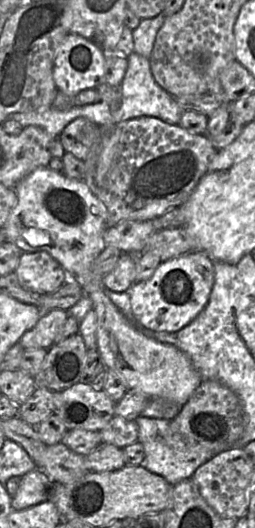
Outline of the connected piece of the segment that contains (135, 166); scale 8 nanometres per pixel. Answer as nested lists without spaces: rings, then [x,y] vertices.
[[[155,117],[119,123],[120,139],[104,184],[94,184],[94,195],[107,210],[107,223],[152,220],[181,206],[208,172],[217,149],[205,135],[192,134],[179,125]]]

